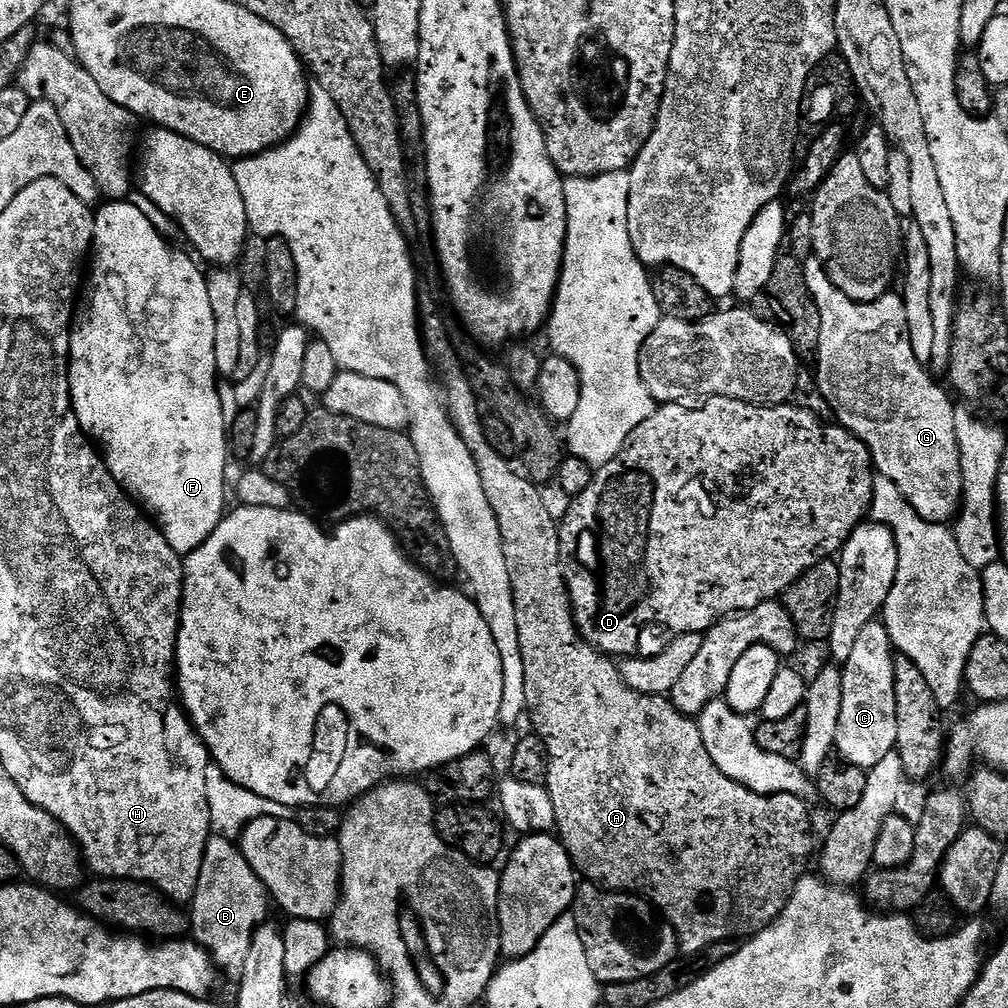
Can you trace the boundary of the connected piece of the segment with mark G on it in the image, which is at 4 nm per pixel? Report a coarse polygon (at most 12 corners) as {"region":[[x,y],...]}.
{"region":[[809,259],[814,375],[923,520],[959,513],[957,405],[903,295],[858,304]]}

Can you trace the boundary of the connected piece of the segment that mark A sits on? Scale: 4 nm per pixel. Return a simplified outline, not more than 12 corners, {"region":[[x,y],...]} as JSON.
{"region":[[430,293],[420,339],[510,574],[527,719],[585,881],[680,952],[768,928],[812,856],[794,794],[576,629],[560,525],[488,441]]}

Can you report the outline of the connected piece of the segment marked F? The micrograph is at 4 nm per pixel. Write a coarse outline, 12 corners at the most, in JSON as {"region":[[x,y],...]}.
{"region":[[94,216],[72,409],[172,549],[226,515],[206,276]]}

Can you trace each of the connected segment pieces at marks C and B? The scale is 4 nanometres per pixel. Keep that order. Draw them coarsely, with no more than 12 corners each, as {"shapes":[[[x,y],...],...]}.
{"shapes":[[[879,619],[842,661],[835,751],[865,770],[896,747],[895,661]],[[209,836],[190,936],[232,978],[270,895],[239,847]]]}

